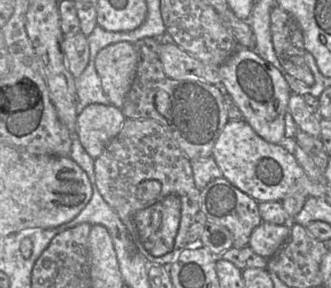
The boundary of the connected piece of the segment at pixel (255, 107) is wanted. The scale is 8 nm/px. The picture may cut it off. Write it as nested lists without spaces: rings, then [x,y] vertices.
[[[240,47],[225,63],[218,66],[221,89],[231,96],[245,120],[265,141],[280,144],[285,136],[285,115],[292,93],[280,71],[254,50]]]

